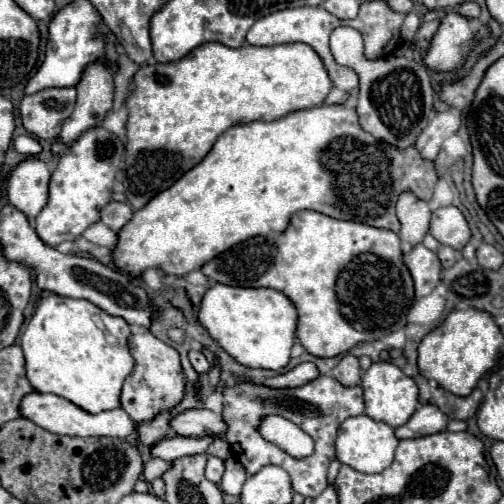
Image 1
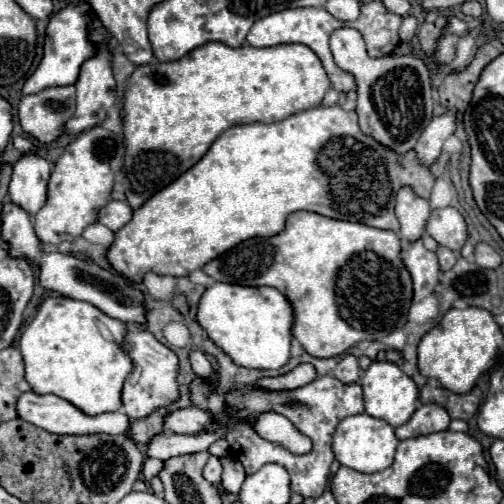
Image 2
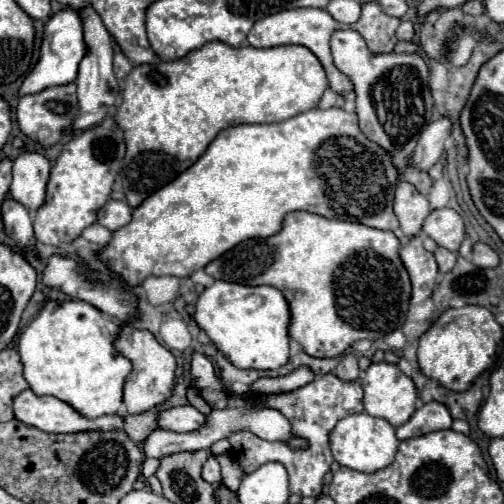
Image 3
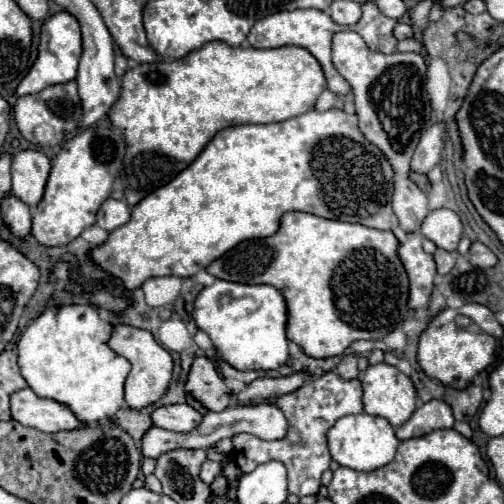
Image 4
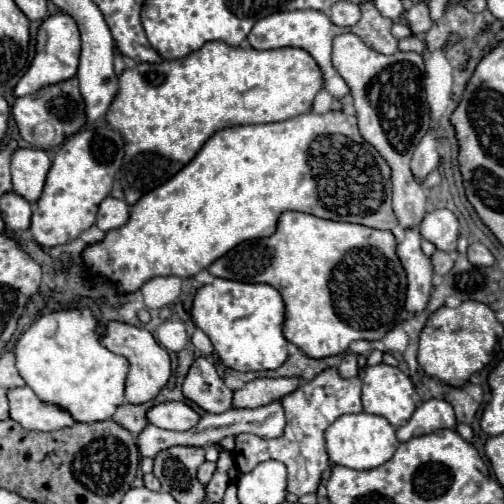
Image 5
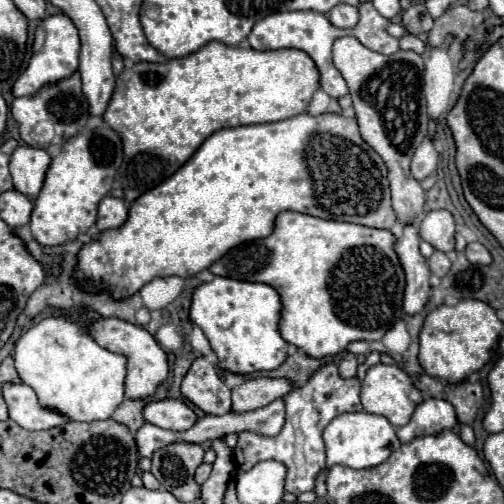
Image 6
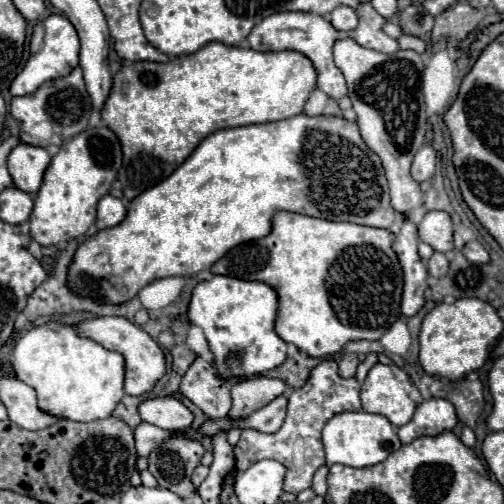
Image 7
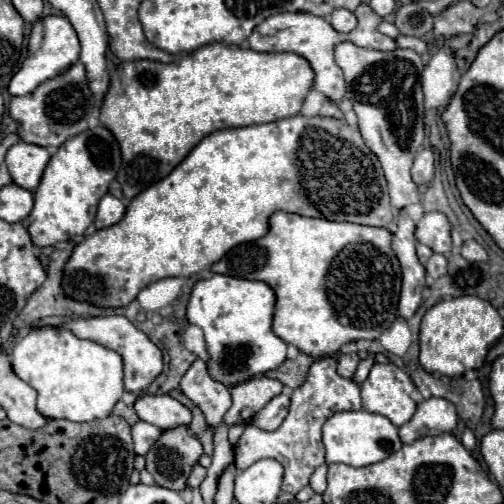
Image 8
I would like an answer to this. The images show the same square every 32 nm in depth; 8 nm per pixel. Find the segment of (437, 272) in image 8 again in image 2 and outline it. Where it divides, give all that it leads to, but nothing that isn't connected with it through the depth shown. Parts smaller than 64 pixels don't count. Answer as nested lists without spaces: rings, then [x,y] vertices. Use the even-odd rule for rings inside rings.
[[[440,246],[440,248],[436,250],[436,256],[438,256],[438,262],[440,262],[440,268],[442,268],[442,270],[450,270],[450,268],[456,264],[456,254],[454,254],[450,248]]]

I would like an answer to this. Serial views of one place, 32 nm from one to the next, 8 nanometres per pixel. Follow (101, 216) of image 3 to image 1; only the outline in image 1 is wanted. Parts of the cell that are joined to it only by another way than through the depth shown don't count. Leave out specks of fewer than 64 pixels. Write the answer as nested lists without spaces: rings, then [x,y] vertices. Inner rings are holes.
[[[110,202],[108,206],[102,208],[102,222],[118,232],[130,218],[132,218],[132,208],[126,202]]]

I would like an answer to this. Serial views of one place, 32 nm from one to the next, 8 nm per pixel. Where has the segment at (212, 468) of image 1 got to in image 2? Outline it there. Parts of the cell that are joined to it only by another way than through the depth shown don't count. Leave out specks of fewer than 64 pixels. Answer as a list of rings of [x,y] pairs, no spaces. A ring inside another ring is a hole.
[[[210,456],[206,466],[204,466],[204,478],[208,482],[212,482],[214,486],[220,484],[220,476],[222,476],[222,464],[220,464],[220,458],[216,456]]]

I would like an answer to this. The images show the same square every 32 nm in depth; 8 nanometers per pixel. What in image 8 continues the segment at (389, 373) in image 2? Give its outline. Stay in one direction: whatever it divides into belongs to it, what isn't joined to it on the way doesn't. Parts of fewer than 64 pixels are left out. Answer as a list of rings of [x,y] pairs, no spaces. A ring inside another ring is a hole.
[[[374,364],[362,384],[362,406],[366,412],[382,414],[402,426],[416,410],[416,402],[410,398],[412,390],[414,384],[404,370],[394,364]]]

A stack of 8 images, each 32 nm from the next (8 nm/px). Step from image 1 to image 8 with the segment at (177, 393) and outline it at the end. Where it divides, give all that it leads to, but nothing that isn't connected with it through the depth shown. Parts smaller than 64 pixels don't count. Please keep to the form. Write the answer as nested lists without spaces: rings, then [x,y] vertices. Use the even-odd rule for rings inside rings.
[[[102,316],[94,318],[80,318],[62,324],[62,328],[72,330],[78,338],[86,338],[92,342],[102,344],[108,350],[118,352],[124,358],[124,388],[132,394],[142,394],[156,376],[160,376],[164,368],[162,350],[142,332],[138,330],[126,316]]]

